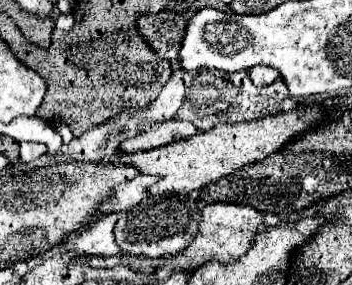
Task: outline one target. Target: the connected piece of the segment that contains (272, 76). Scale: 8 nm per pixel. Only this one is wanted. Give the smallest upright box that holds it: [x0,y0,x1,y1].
[249,65,279,85]

